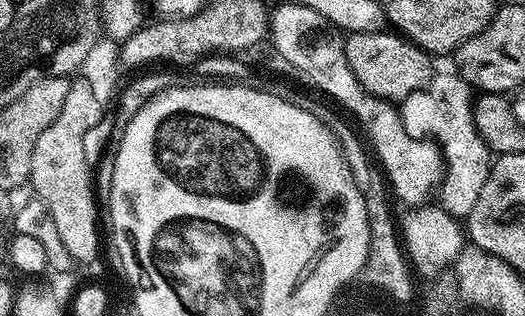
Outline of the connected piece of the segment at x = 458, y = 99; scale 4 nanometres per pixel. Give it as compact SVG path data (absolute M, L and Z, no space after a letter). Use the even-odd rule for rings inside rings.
M457 73L432 74L431 84L401 100L398 112L405 129L414 139L434 141L443 158L438 202L444 211L456 217L465 217L477 205L481 189L491 172L493 155L486 141L478 135L472 115L473 91Z

